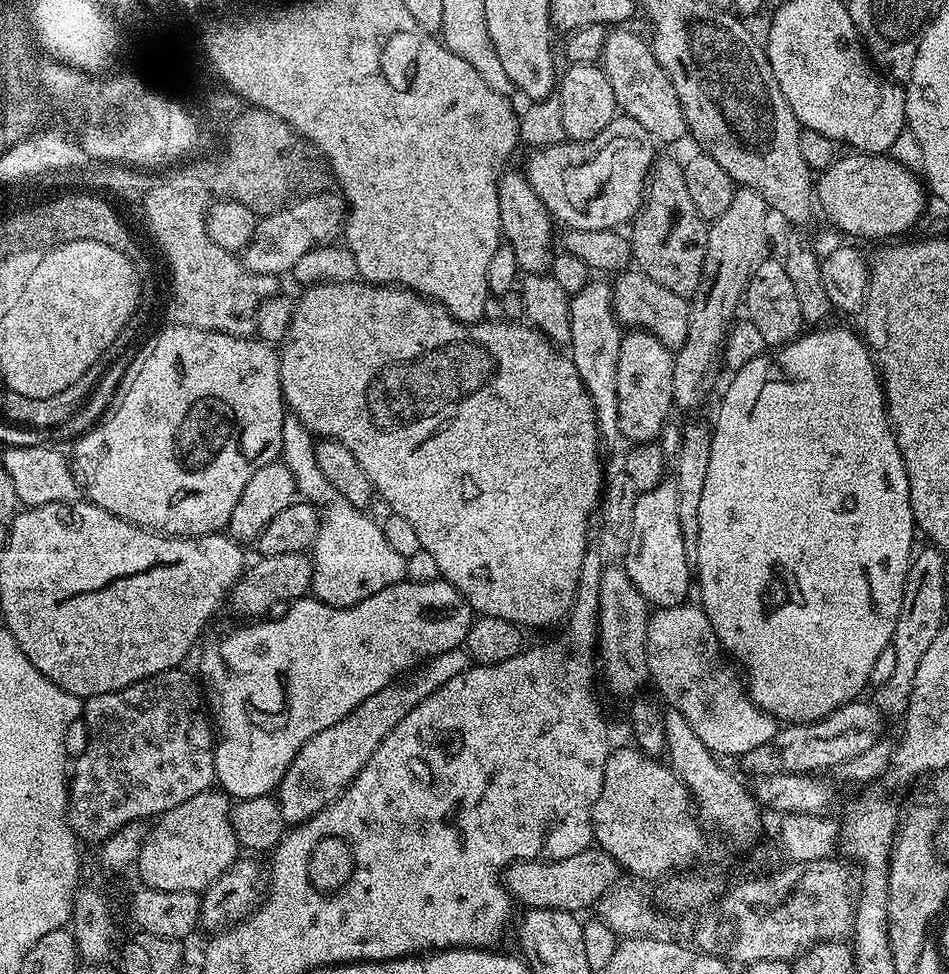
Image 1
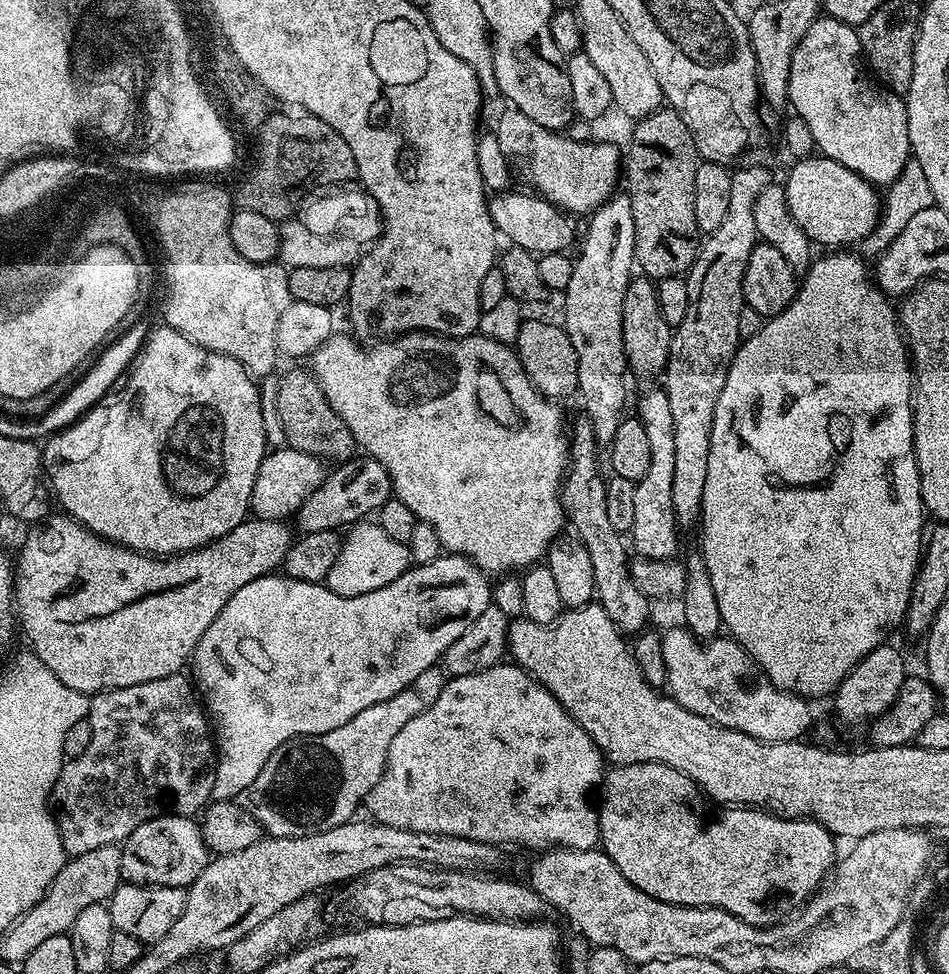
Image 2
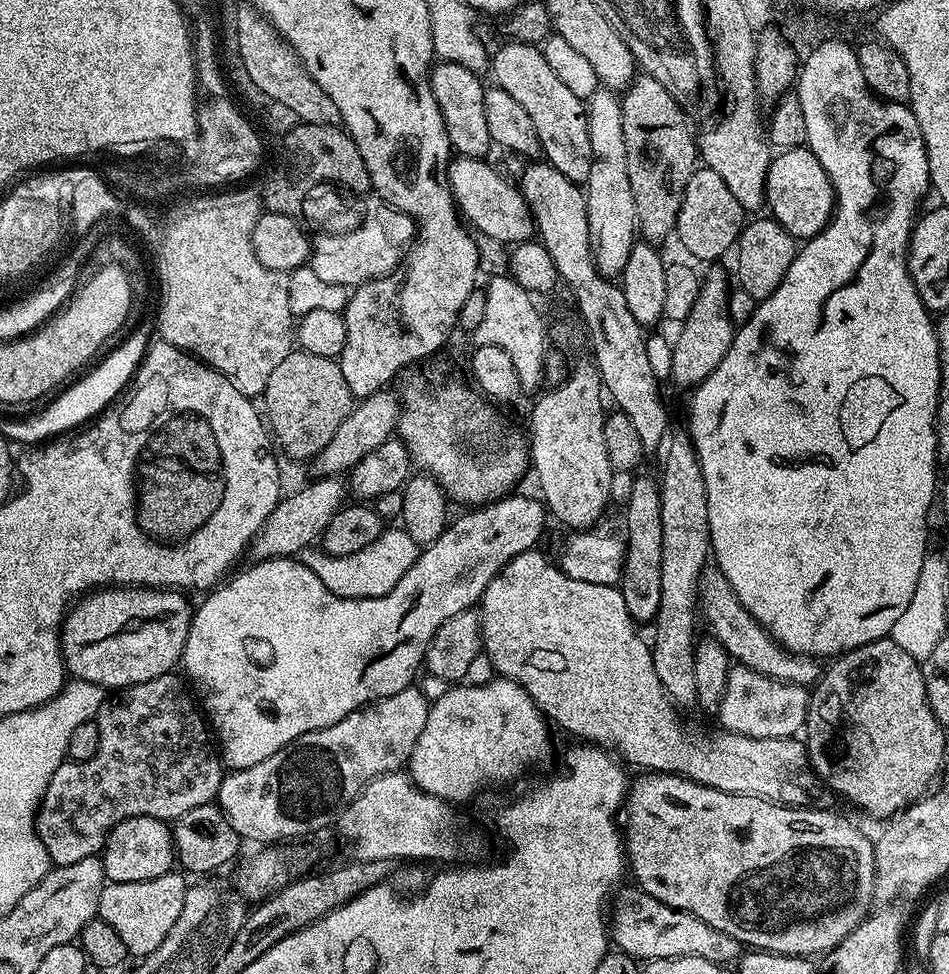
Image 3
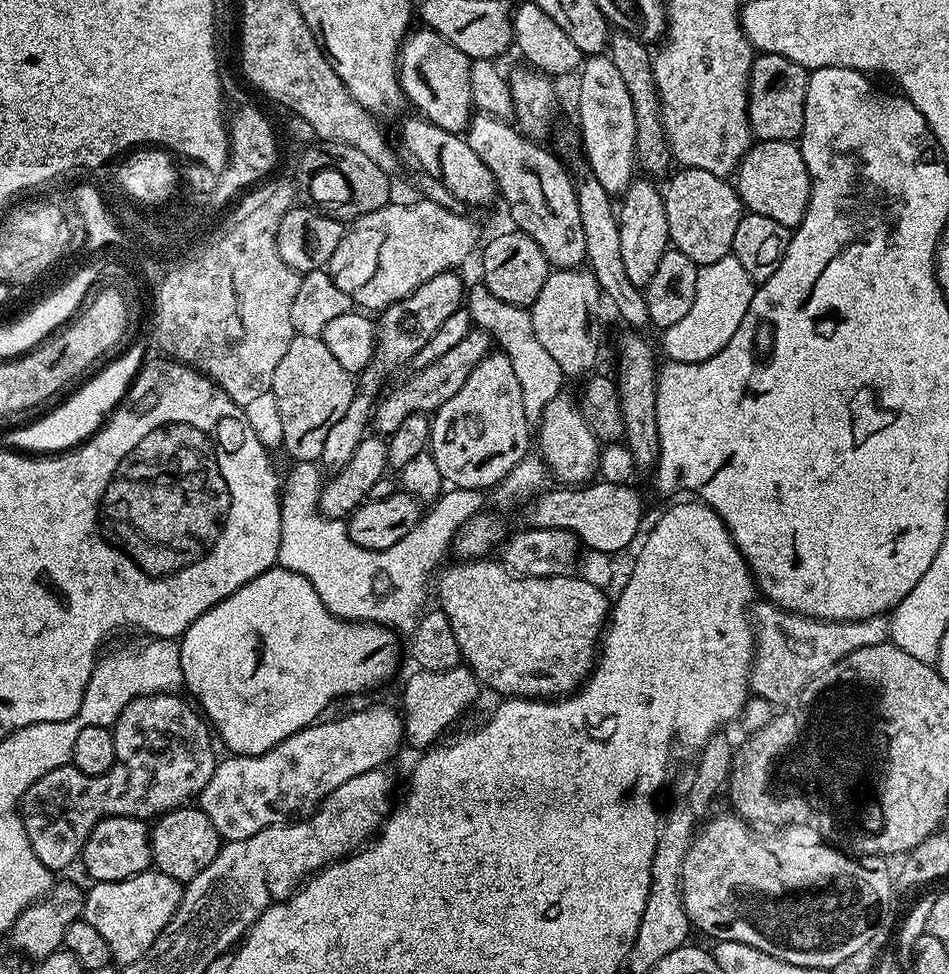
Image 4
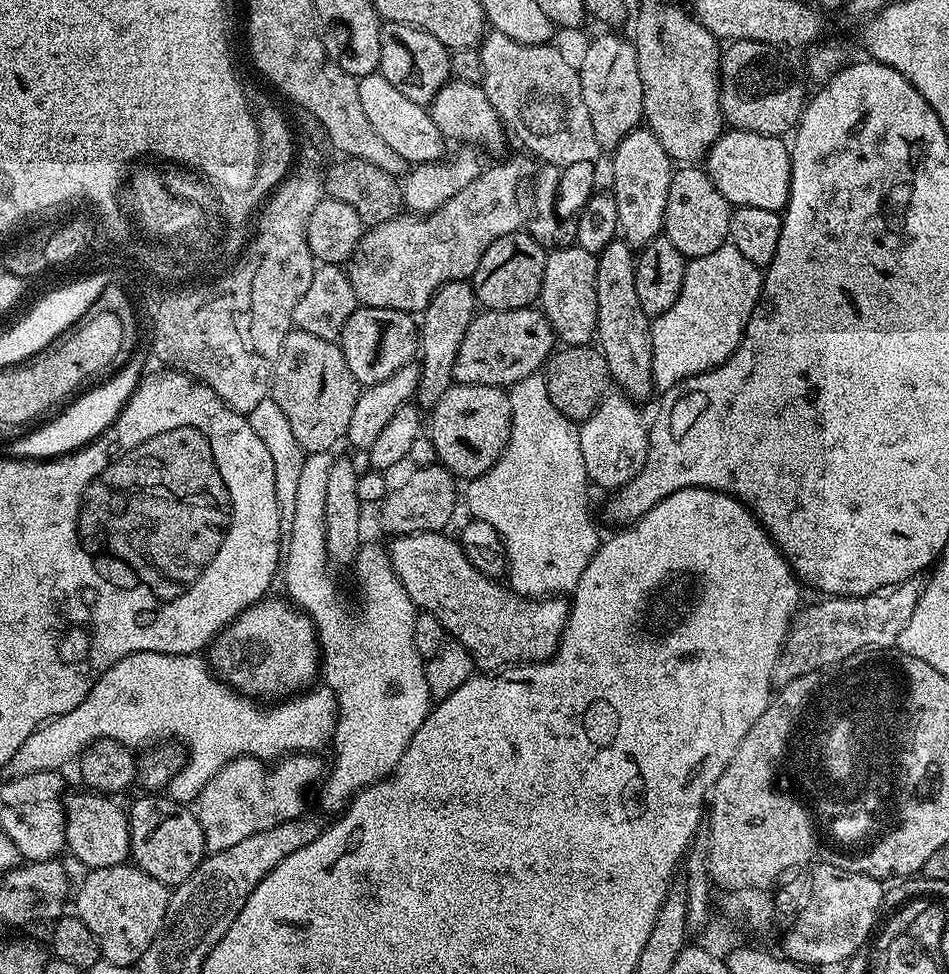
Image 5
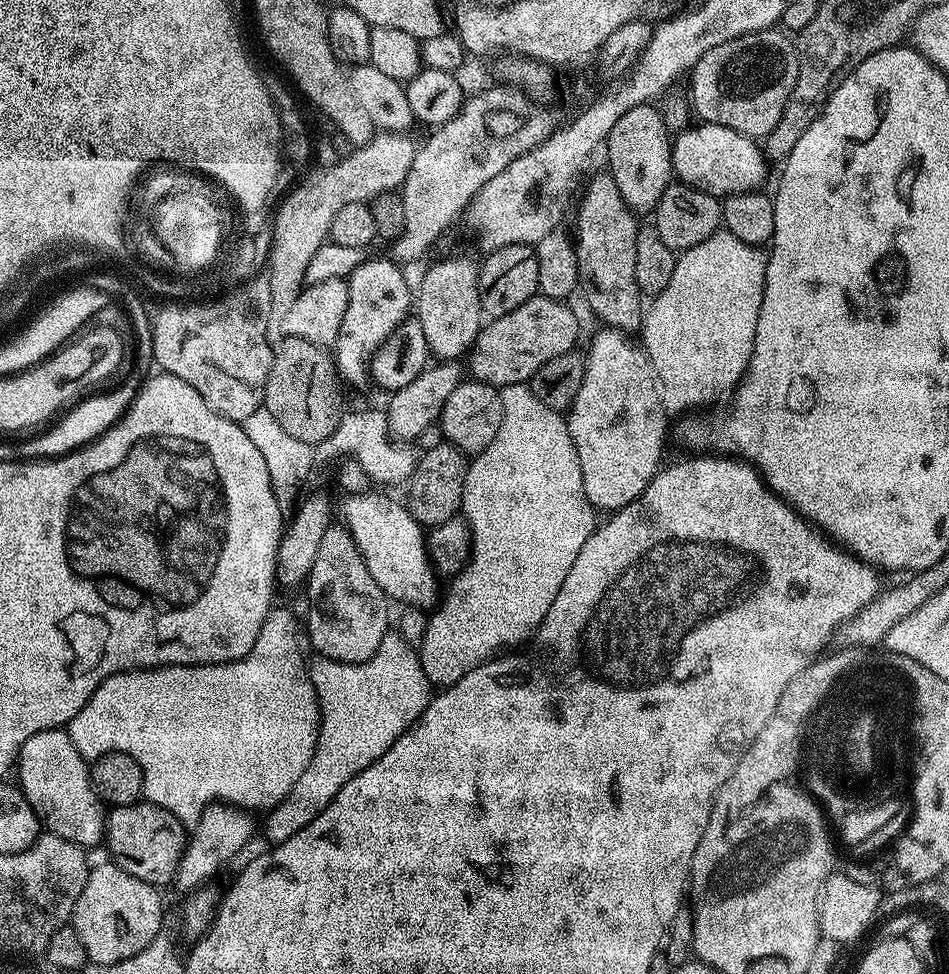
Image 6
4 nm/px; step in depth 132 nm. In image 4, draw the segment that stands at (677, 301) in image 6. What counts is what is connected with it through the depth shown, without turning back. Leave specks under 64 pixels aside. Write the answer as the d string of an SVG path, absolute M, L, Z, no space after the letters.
M729 254L726 258L718 258L718 262L703 265L698 271L698 286L694 290L694 306L690 306L690 314L674 322L674 326L663 329L664 352L668 355L665 357L669 361L701 364L706 358L718 354L718 350L734 338L734 330L742 326L742 318L746 318L746 310L750 310L756 289L757 285L736 256Z

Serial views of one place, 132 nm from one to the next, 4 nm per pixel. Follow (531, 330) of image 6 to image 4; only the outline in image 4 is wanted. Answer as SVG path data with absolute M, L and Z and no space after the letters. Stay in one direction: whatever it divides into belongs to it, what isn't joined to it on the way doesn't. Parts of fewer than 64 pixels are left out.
M473 330L470 334L466 334L466 338L462 338L462 342L458 342L447 354L442 354L438 362L430 362L430 366L413 371L411 373L413 376L405 384L398 385L388 397L385 395L375 405L370 417L375 431L381 437L391 438L410 414L434 413L444 402L449 401L454 394L458 393L462 384L470 377L471 371L482 362L484 356L488 355L493 344L494 341L487 332Z

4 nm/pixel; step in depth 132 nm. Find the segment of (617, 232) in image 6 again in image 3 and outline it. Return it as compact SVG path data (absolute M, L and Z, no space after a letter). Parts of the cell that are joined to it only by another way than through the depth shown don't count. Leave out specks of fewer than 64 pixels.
M633 475L634 488L624 512L624 528L628 531L624 545L624 573L618 585L622 598L626 598L626 610L630 610L632 619L637 622L655 621L660 609L662 594L662 502L660 486L655 475Z

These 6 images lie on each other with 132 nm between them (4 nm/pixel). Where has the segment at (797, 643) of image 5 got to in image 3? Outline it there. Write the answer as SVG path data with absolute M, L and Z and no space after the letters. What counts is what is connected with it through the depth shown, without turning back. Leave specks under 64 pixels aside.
M715 566L705 567L701 572L701 580L698 585L698 600L704 619L708 620L712 632L711 635L722 642L729 657L739 664L744 664L750 669L758 670L764 676L774 680L786 681L789 684L813 685L822 674L822 668L813 657L805 657L800 654L789 654L775 642L767 631L738 601L733 588L726 581L725 576Z

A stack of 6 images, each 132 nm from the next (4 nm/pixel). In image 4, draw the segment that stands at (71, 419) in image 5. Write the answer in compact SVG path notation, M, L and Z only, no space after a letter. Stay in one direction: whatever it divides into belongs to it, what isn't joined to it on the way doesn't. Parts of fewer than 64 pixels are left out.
M140 340L133 341L128 348L110 364L105 363L102 366L105 367L96 376L90 380L85 379L82 382L85 383L74 394L46 413L44 417L28 426L22 426L6 433L3 445L10 450L34 454L58 454L84 443L105 423L116 405L124 399L125 393L131 388L132 381L135 380L135 376L145 363L146 348Z

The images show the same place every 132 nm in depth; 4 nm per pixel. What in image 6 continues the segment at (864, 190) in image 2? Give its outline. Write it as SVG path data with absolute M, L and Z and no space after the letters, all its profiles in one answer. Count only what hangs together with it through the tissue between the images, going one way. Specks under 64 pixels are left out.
M703 122L697 123L697 125L697 128L688 126L677 131L671 141L672 171L675 179L681 184L688 184L692 188L697 188L717 198L733 196L736 192L757 191L763 185L760 183L767 178L768 167L770 167L770 161L765 156L763 147L753 137L738 134L738 130L730 130L726 126Z

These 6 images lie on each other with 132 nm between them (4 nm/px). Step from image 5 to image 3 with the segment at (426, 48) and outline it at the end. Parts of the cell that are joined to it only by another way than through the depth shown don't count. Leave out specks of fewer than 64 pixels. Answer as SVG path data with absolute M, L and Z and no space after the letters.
M445 60L437 63L431 69L428 81L432 87L434 98L438 102L438 106L442 110L442 118L444 125L448 131L448 137L452 143L453 153L461 156L469 156L475 160L483 160L489 154L488 151L493 151L494 145L490 138L490 129L486 127L486 102L484 101L484 90L486 87L485 81L482 82L481 77L475 72L466 70L466 66L458 66L454 62Z

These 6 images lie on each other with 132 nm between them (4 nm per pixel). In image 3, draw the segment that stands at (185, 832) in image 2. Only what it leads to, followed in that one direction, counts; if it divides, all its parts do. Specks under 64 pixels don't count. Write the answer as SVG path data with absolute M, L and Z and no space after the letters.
M126 818L112 828L102 849L105 881L146 882L150 878L162 878L173 871L176 850L172 843L172 828L158 818Z

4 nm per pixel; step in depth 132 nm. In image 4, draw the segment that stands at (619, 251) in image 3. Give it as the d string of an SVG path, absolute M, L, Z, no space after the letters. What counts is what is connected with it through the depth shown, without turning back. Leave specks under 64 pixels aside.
M601 54L585 59L579 73L580 93L576 108L580 111L578 135L582 141L582 156L588 160L589 173L596 177L602 188L613 196L623 195L632 184L636 171L636 123L634 102L626 81L618 74L618 66Z

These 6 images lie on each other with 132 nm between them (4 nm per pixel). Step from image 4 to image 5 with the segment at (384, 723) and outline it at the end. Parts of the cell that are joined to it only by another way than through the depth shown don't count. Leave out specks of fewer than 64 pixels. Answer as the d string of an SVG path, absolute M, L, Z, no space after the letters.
M297 752L271 764L252 756L240 756L222 766L194 801L205 849L209 853L230 850L230 846L242 842L242 838L250 838L250 834L270 830L287 820L301 819L305 815L308 791L319 782L320 775L322 780L326 772L325 761L323 764L319 758L311 752Z

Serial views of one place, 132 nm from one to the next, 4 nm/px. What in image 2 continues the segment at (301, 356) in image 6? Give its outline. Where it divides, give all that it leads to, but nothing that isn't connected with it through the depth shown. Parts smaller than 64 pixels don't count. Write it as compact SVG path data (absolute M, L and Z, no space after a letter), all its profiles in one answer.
M288 372L280 380L280 389L276 392L276 416L280 419L280 428L284 431L287 447L302 450L302 454L316 456L325 462L343 462L353 459L354 441L346 422L330 406L330 402L316 387L311 375L304 372Z

